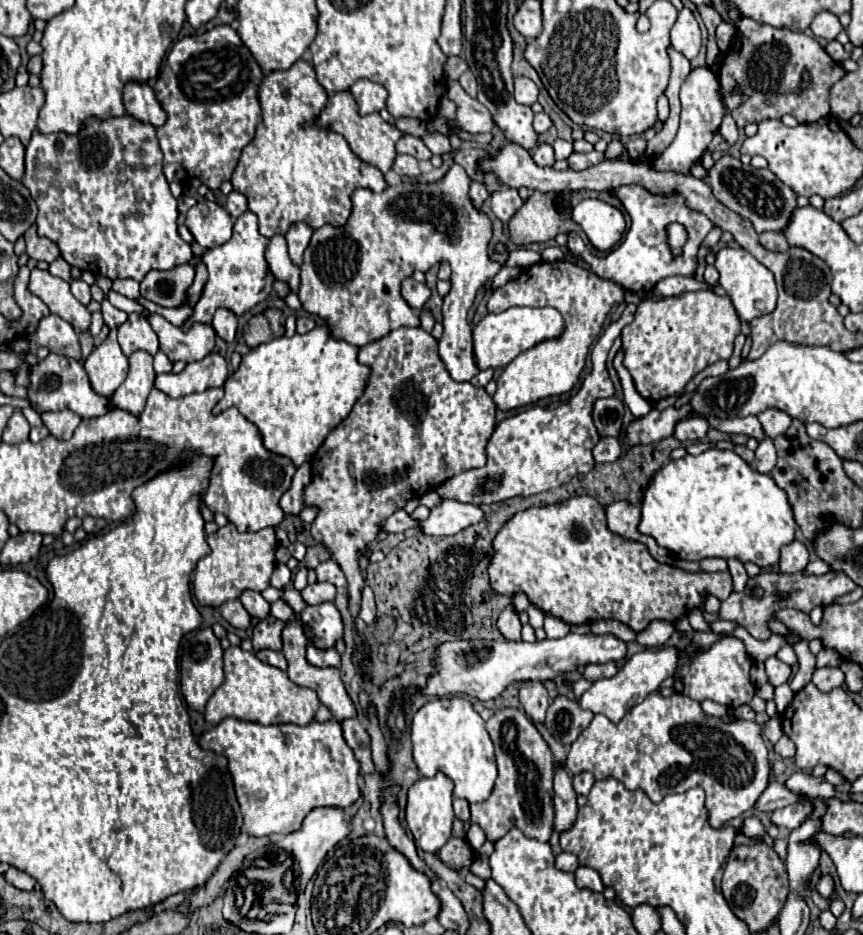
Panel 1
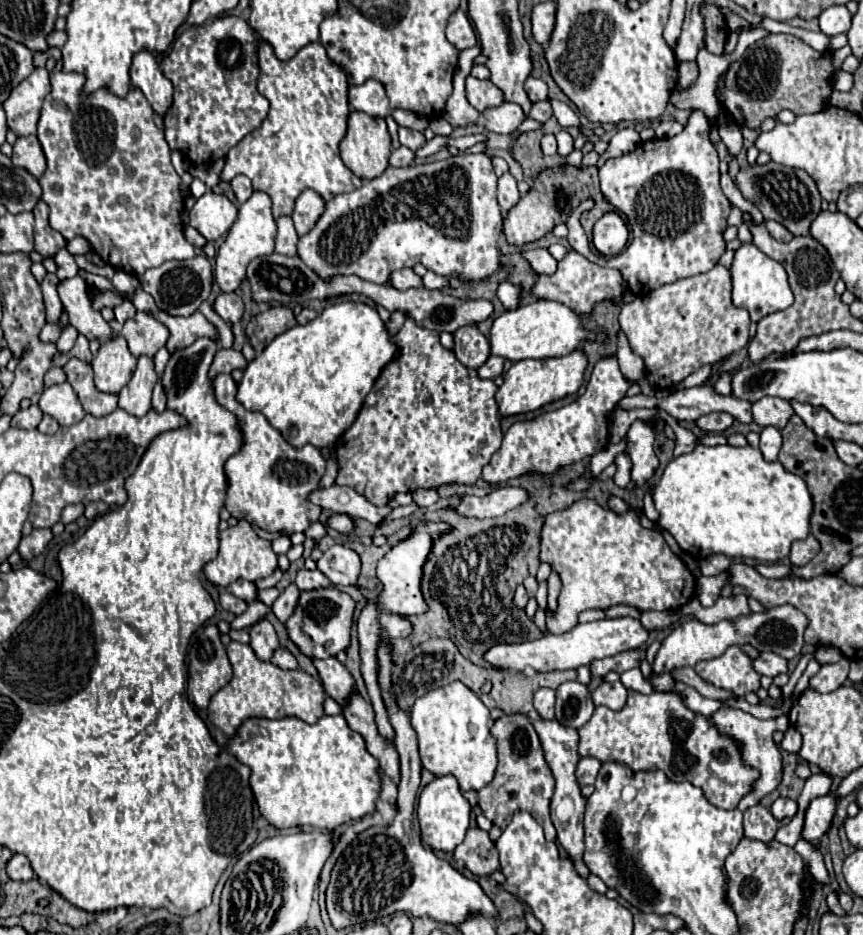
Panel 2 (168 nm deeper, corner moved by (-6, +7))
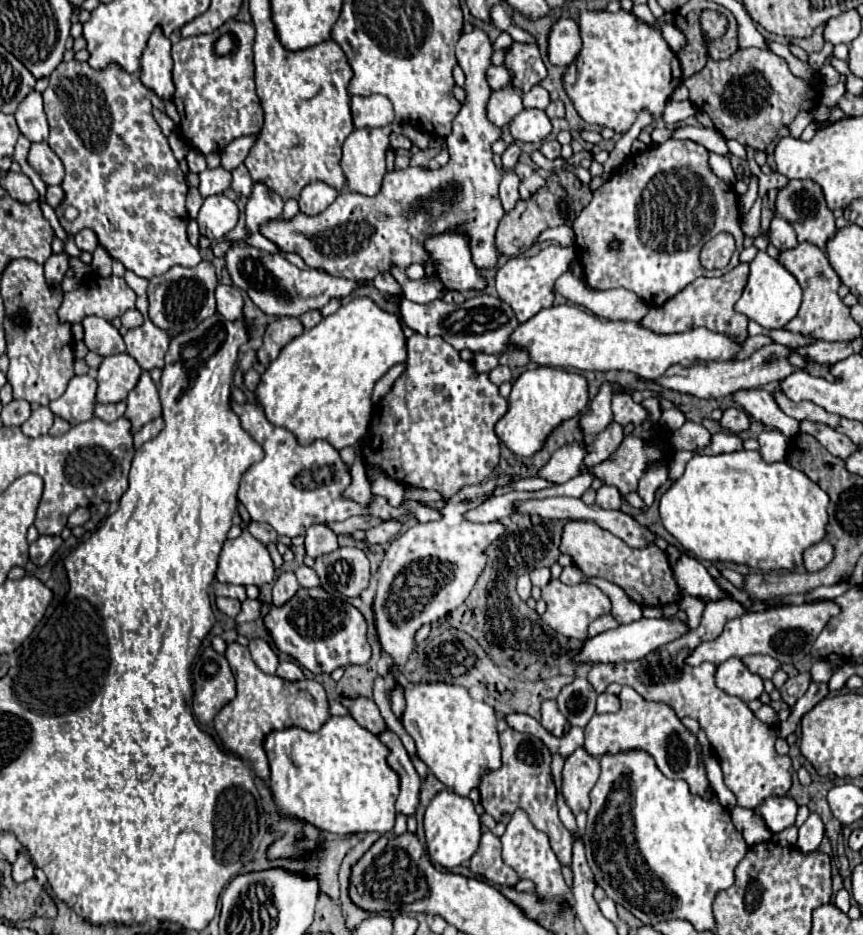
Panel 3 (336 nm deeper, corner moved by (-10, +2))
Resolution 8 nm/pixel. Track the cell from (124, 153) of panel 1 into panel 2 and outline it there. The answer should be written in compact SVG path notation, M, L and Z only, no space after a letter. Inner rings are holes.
M56 71L50 73L52 91L44 99L38 141L46 157L46 171L38 179L42 187L42 201L50 207L50 227L62 233L66 241L84 237L104 263L114 269L142 277L150 267L160 267L170 259L192 259L194 245L190 245L182 233L182 209L184 199L180 193L180 177L170 163L170 147L164 139L164 131L154 123L154 111L140 89L120 99L106 89L92 95L82 95L82 73Z

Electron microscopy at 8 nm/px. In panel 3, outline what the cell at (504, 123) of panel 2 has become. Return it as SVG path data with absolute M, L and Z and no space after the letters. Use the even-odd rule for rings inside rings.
M522 110L510 124L510 134L518 142L542 142L552 132L552 122L544 110Z

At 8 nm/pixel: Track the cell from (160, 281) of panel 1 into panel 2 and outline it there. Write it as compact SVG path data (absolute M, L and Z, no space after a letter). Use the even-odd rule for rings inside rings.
M194 257L194 259L186 259L186 261L166 261L160 267L148 269L142 277L142 289L146 293L150 293L156 301L156 305L170 313L170 315L192 315L200 303L210 295L212 289L212 267L208 263L206 257Z

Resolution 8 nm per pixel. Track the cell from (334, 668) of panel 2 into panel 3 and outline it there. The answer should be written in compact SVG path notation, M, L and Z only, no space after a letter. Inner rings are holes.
M342 698L342 704L350 710L354 720L358 724L362 724L366 730L370 730L372 734L380 734L388 728L378 706L372 700L368 700L368 698Z

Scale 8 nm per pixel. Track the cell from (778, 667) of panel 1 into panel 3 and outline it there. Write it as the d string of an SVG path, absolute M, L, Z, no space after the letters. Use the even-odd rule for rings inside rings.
M754 654L754 656L746 656L742 658L742 662L746 664L746 668L754 674L758 674L760 678L772 678L772 674L780 668L780 662L776 658L770 658L768 654Z

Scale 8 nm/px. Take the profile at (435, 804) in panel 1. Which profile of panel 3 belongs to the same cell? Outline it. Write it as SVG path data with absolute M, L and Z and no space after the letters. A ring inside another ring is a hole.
M448 790L436 794L434 800L430 802L430 806L426 808L424 830L426 830L428 856L432 858L432 862L440 864L446 870L468 862L474 856L474 852L478 850L480 836L482 836L480 818L478 818L470 798L458 796L458 794L448 792Z

